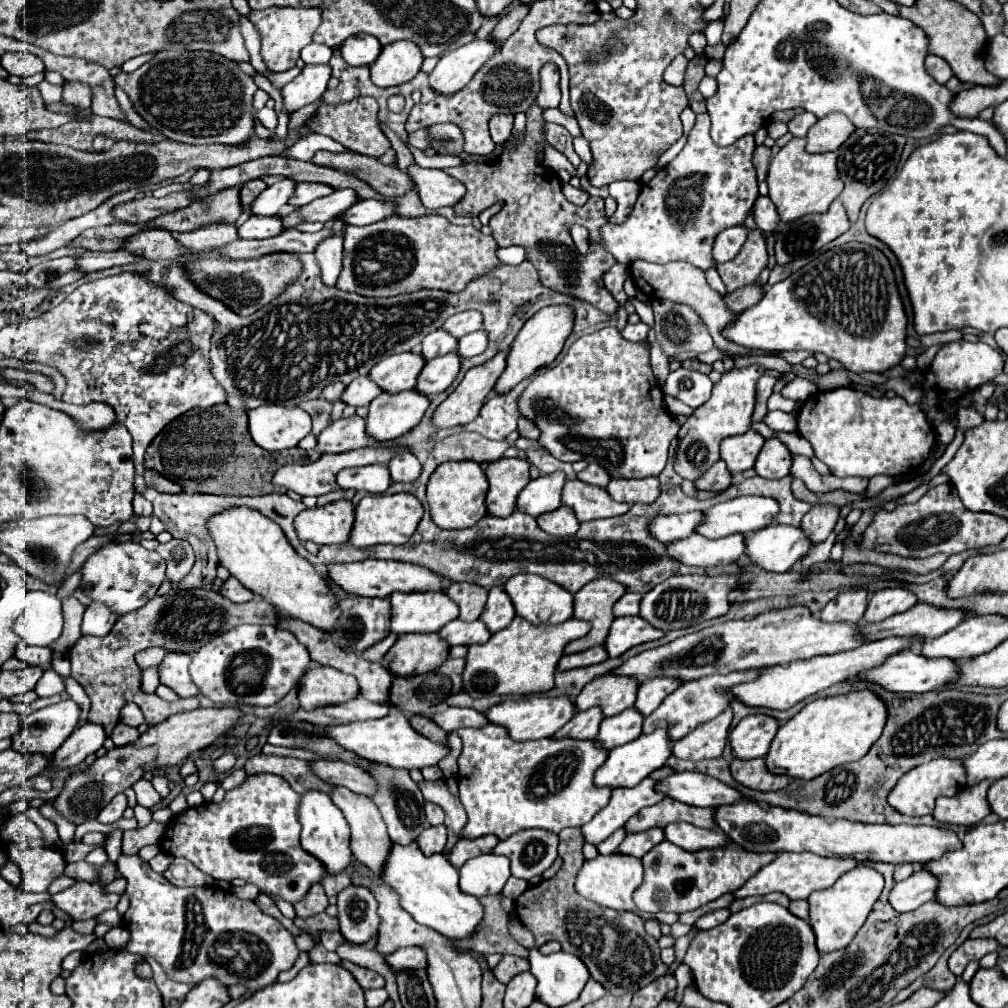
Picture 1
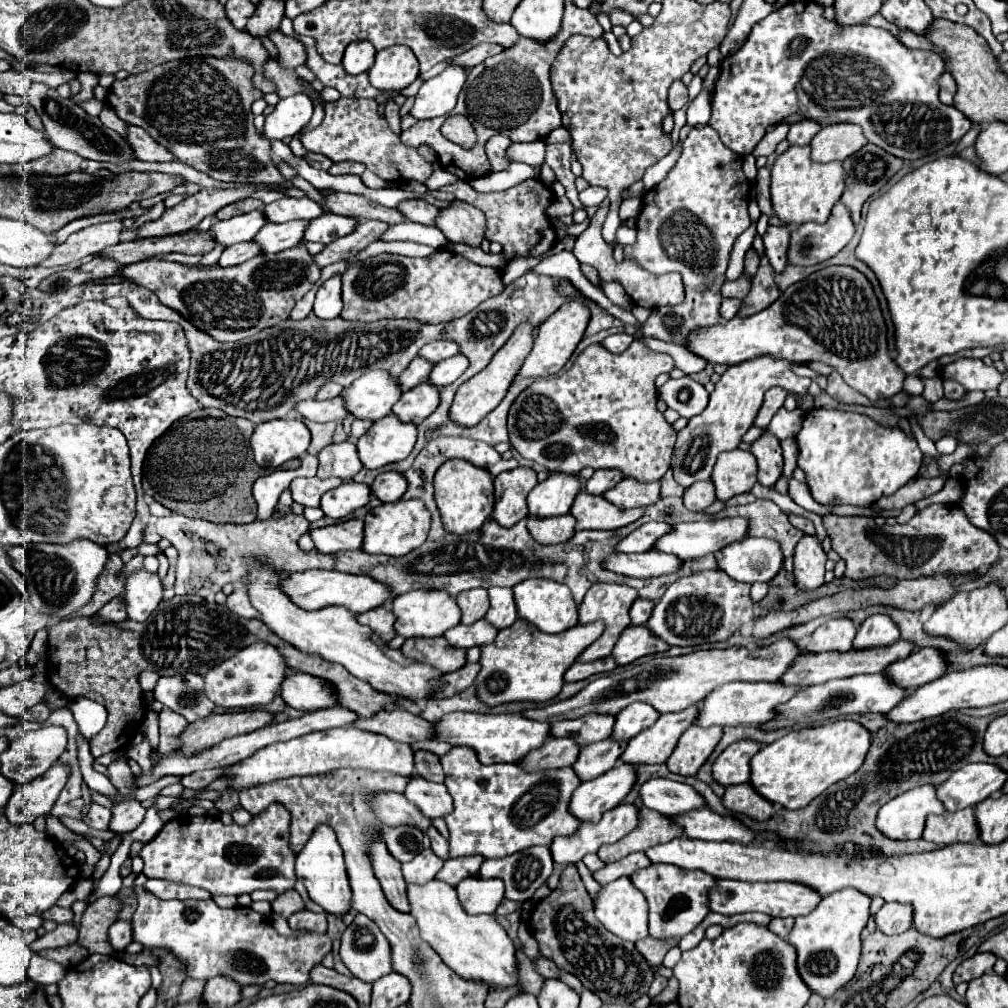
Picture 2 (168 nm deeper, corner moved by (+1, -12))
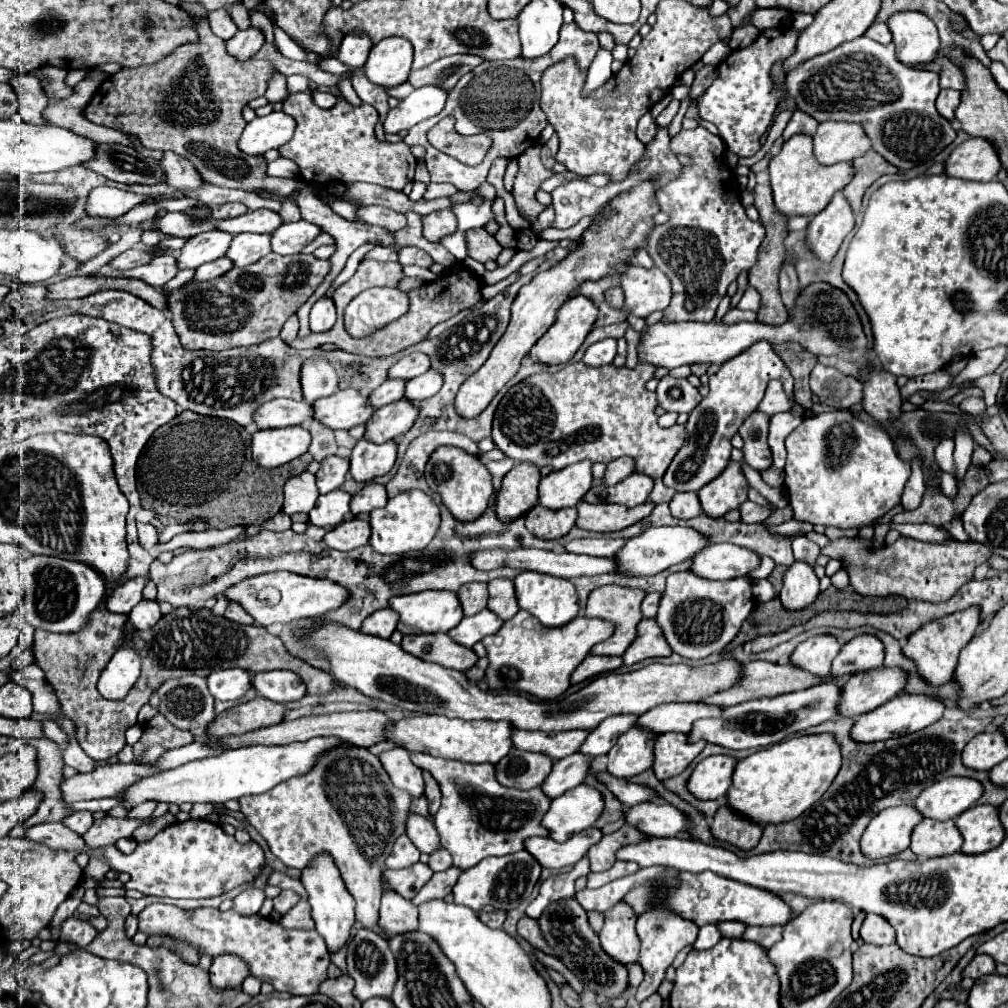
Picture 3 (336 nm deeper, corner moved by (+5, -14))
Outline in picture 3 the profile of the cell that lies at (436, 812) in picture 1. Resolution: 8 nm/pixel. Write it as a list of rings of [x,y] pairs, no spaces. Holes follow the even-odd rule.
[[[436,849],[434,853],[430,853],[430,861],[428,861],[430,869],[432,871],[444,871],[452,865],[452,859],[450,859],[450,853],[446,849]]]

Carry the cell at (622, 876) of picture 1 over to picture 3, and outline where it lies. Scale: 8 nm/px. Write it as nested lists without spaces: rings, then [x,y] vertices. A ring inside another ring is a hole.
[[[618,901],[604,913],[604,925],[600,931],[602,949],[620,963],[638,961],[640,939],[636,935],[636,915],[630,903]]]

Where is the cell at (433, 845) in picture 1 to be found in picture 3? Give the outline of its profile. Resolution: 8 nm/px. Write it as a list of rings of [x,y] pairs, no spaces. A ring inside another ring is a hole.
[[[414,863],[406,869],[396,869],[390,871],[386,869],[382,873],[382,887],[388,887],[406,899],[414,899],[414,895],[420,891],[420,887],[432,877],[432,869],[426,863]]]

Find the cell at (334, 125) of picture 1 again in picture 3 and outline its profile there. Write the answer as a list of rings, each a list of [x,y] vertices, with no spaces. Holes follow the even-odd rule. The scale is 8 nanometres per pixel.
[[[312,91],[288,93],[288,97],[282,103],[284,103],[284,111],[296,119],[296,131],[294,131],[294,137],[280,147],[280,155],[300,165],[300,177],[304,181],[312,185],[320,185],[320,183],[324,185],[330,179],[340,179],[342,183],[366,181],[366,183],[376,183],[390,189],[404,189],[404,185],[414,179],[416,157],[412,155],[406,143],[388,143],[376,137],[374,129],[378,123],[378,111],[372,105],[352,107],[344,97],[340,97],[332,109],[320,109],[312,99]]]

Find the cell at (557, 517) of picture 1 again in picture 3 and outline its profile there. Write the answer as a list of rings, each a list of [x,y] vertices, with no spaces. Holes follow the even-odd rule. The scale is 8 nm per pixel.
[[[534,507],[530,513],[526,513],[526,529],[544,541],[560,539],[564,537],[576,523],[576,507],[562,509],[562,511],[550,511],[544,507]]]

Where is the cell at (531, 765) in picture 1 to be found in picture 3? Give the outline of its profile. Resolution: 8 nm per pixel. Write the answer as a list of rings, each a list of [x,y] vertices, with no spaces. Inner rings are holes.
[[[414,753],[412,763],[430,771],[442,787],[442,805],[436,813],[436,829],[440,835],[440,845],[454,859],[454,867],[466,871],[484,857],[500,857],[522,851],[526,839],[534,835],[550,835],[550,831],[542,825],[542,817],[550,809],[552,799],[540,785],[530,791],[500,785],[496,779],[496,769],[490,767],[490,763],[470,765],[422,753]]]

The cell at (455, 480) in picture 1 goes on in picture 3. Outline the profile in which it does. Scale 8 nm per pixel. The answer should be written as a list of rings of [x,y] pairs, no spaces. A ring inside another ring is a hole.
[[[440,447],[434,451],[430,463],[426,463],[426,483],[434,493],[442,497],[442,503],[448,507],[452,517],[462,523],[476,521],[490,507],[490,499],[494,495],[492,477],[484,463],[456,447]]]

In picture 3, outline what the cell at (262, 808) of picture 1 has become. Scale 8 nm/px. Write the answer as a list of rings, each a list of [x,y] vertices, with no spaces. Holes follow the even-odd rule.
[[[190,819],[184,823],[174,823],[162,829],[150,841],[138,843],[138,847],[126,855],[116,845],[90,847],[82,835],[70,831],[64,823],[42,823],[26,831],[28,839],[46,843],[54,849],[80,851],[86,855],[96,855],[108,861],[116,871],[130,873],[126,889],[136,889],[144,895],[156,897],[182,897],[182,899],[204,899],[218,897],[240,885],[252,883],[264,871],[264,849],[256,841],[238,843],[232,835],[226,835],[220,825],[206,819]]]

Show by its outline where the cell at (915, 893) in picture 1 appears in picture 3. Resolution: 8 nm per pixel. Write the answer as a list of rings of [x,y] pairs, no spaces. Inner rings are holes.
[[[868,913],[864,923],[862,923],[860,937],[872,945],[890,945],[896,941],[896,931],[888,923],[888,919],[884,919],[882,915]]]

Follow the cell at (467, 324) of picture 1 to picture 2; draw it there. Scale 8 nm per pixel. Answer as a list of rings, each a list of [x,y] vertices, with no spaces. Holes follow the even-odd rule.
[[[432,341],[432,343],[426,343],[418,355],[424,357],[426,361],[432,361],[432,363],[438,363],[438,361],[444,361],[452,355],[458,353],[458,345],[452,343],[452,341]]]

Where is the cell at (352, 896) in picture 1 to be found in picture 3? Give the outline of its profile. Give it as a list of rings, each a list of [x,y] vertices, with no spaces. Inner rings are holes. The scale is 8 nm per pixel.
[[[358,929],[356,935],[346,945],[346,961],[348,961],[348,975],[356,981],[356,995],[360,1001],[372,999],[372,997],[390,997],[390,991],[398,979],[396,973],[396,959],[388,947],[388,941],[384,937],[378,937],[378,933],[370,929]]]

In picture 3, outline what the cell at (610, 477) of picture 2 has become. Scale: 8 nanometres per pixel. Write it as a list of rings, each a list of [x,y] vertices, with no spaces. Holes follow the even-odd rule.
[[[614,459],[612,463],[608,463],[606,473],[604,473],[604,483],[606,485],[614,485],[618,481],[622,481],[626,475],[630,475],[634,471],[634,461],[632,459]]]

